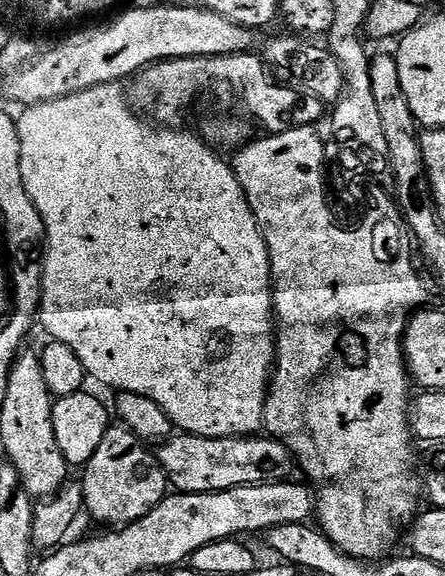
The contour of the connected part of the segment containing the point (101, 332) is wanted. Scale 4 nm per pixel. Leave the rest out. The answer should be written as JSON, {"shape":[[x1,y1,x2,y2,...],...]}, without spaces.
{"shape":[[119,84,99,85,93,89,87,89,81,93,75,93,69,97,63,97,57,101,47,101,41,105,33,105,25,108,21,117,18,117,16,130,20,136,20,166,22,167,22,183,34,203,34,207,40,212,41,219,44,220,44,240,46,242,46,252,44,255,44,279,40,282,40,307,38,310,38,321,44,324,44,329,49,334,51,340,58,343,66,343,78,359,82,359,82,367,89,378,101,381,104,385,109,385,112,391,121,393,133,393,134,395,146,395,146,399,154,399,162,411,166,411,168,418,172,420,173,426,177,430,185,433,193,433,199,437,251,437,259,434,264,429,264,408,268,399,268,391,272,380,272,370,276,360,276,330,278,328,274,320,274,308,272,303,272,260,266,247,266,239,263,231,258,227,254,211,242,191,242,187,236,178,231,164,223,161,221,154,213,149,207,141,196,137,192,133,180,133,176,127,157,127,149,123,145,118,137,115,127,96,125,90]]}

